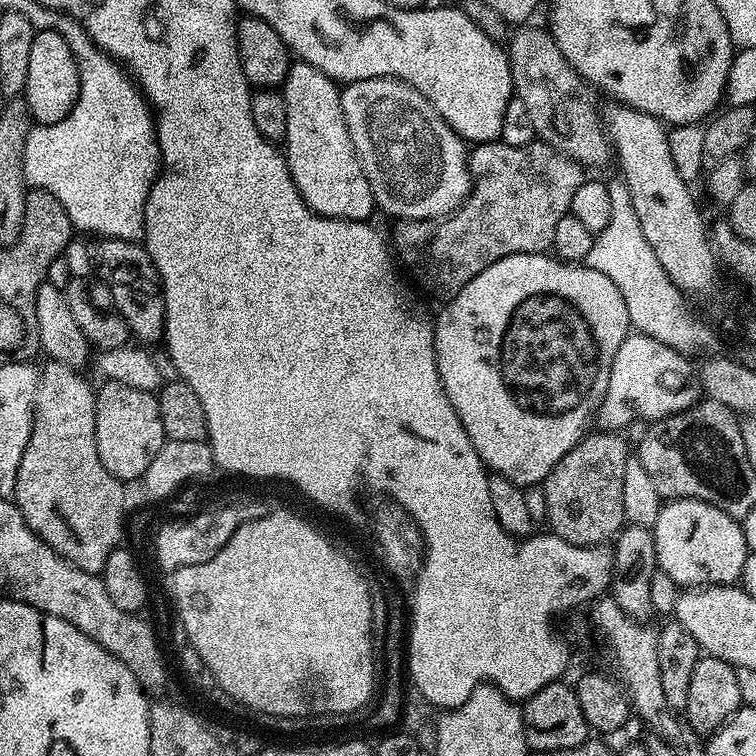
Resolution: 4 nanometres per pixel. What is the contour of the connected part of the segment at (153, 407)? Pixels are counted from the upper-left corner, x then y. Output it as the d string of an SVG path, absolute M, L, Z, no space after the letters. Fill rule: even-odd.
M111 382L101 385L96 392L98 458L102 458L102 466L106 466L114 478L122 482L139 481L146 474L146 466L154 462L154 454L158 454L166 442L156 396L146 390L134 390L134 386Z

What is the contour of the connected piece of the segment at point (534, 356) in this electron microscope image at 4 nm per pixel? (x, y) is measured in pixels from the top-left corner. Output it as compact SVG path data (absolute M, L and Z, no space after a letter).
M535 252L534 254L510 254L494 266L486 266L482 274L470 278L456 296L447 301L444 313L435 317L436 325L436 365L438 374L442 378L442 388L448 395L452 409L458 414L462 426L472 443L472 451L480 455L480 461L485 469L495 475L510 478L510 482L521 486L540 486L544 479L558 466L560 459L570 449L584 439L589 431L588 423L593 423L600 403L604 400L606 386L610 382L610 366L614 366L614 354L618 354L618 346L630 335L628 311L622 294L618 294L618 286L606 278L606 274L598 274L598 270L587 266L565 264L559 258L548 254Z

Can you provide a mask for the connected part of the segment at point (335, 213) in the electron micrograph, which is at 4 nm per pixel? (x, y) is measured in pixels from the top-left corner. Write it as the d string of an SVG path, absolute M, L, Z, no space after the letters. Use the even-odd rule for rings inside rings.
M296 60L288 65L282 91L286 102L286 134L282 148L294 186L298 186L308 207L320 216L367 221L368 215L377 211L376 199L342 114L337 81L304 60Z

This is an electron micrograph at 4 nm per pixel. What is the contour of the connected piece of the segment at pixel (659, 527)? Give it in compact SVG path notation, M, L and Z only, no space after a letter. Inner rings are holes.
M669 500L661 507L650 531L659 571L670 574L681 589L732 586L739 581L749 553L739 519L701 500Z

